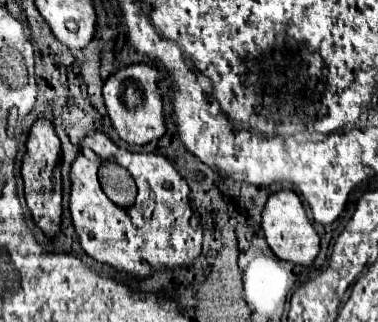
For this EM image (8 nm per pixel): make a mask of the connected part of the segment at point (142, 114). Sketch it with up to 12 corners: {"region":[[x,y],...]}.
{"region":[[132,64],[104,84],[120,138],[142,146],[166,134],[160,72]]}

